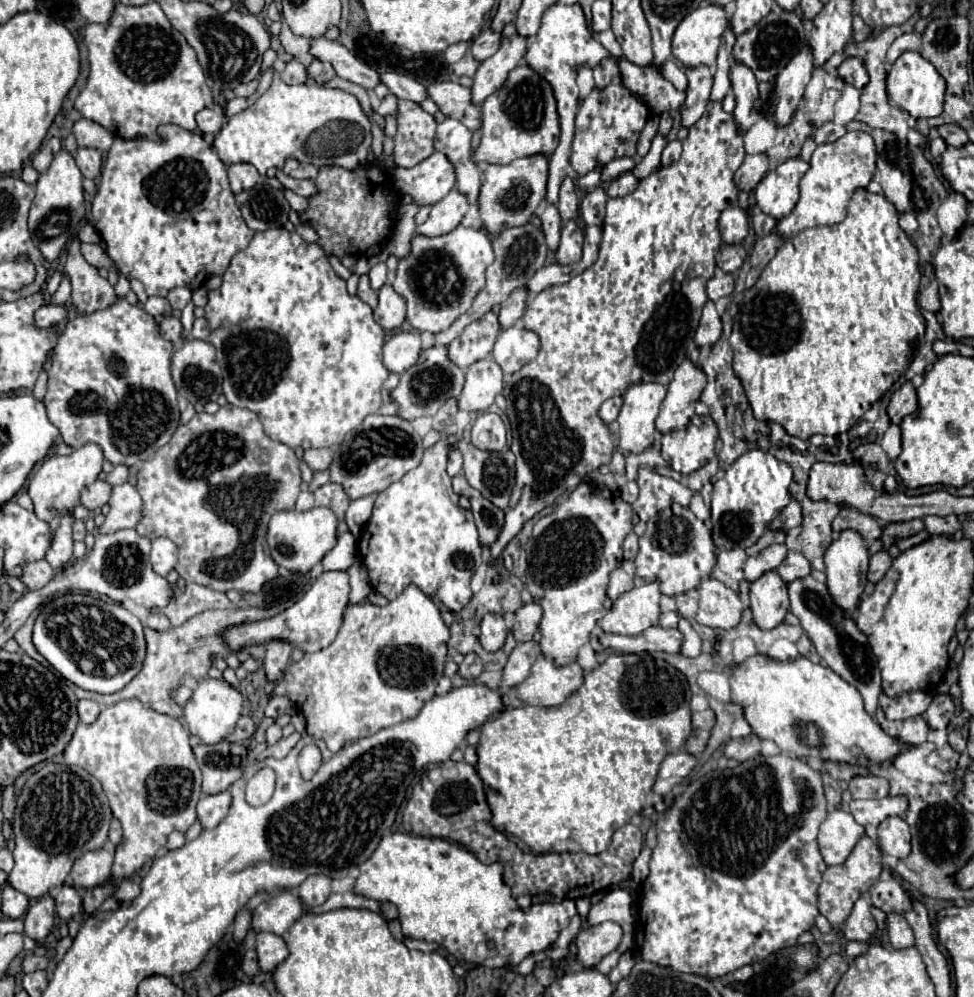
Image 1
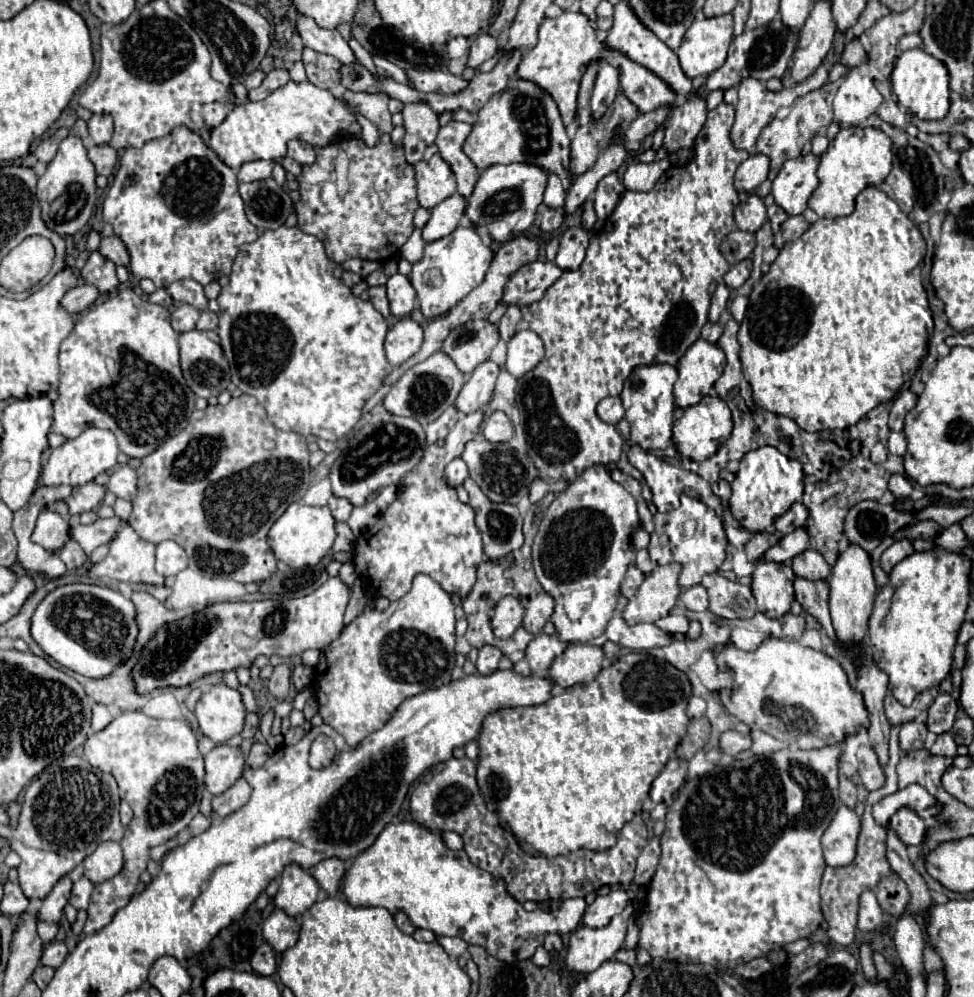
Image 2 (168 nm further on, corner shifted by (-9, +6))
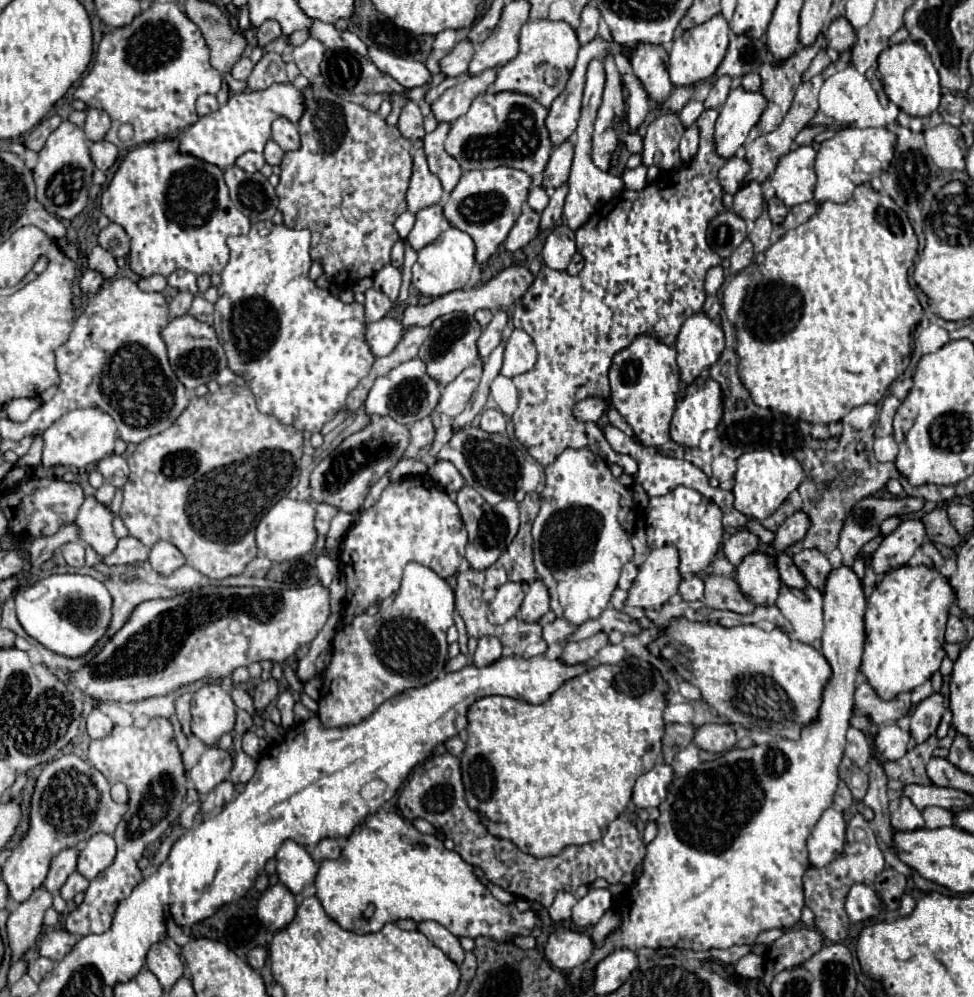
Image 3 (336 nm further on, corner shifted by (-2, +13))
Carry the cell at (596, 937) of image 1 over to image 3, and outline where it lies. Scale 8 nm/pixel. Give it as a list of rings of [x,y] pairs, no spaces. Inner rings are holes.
[[[555,930],[549,934],[545,944],[545,960],[559,970],[569,972],[575,966],[581,966],[589,960],[593,952],[593,942],[587,934],[575,930]]]

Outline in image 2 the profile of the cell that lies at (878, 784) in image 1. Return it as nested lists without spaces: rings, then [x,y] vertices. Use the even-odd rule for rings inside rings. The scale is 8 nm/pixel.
[[[860,747],[856,751],[856,757],[858,757],[858,773],[862,779],[862,785],[868,791],[876,791],[884,787],[886,775],[884,775],[884,767],[880,765],[876,753],[870,747]]]

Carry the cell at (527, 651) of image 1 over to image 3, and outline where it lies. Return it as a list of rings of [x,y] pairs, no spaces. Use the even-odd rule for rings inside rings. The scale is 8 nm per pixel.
[[[557,618],[555,622],[543,626],[543,640],[545,640],[547,644],[565,642],[575,630],[577,630],[575,624],[571,624],[571,622],[565,620],[565,618]]]

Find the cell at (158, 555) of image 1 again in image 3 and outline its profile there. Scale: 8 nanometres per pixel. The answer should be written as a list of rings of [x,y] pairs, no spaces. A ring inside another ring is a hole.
[[[157,542],[149,552],[149,562],[153,570],[161,576],[171,576],[177,568],[185,564],[185,556],[169,542]]]

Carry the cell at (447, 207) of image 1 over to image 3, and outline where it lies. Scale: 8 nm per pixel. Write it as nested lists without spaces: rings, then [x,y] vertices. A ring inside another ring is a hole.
[[[439,204],[423,208],[421,212],[415,214],[415,226],[407,236],[407,242],[413,250],[421,250],[423,246],[431,244],[439,234],[441,234],[441,220],[443,220],[443,210]]]

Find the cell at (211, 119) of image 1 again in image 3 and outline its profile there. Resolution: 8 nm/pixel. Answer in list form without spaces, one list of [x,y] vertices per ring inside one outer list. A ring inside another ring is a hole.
[[[203,94],[197,98],[197,114],[199,116],[215,112],[217,108],[219,108],[219,104],[217,104],[217,98],[213,94]]]

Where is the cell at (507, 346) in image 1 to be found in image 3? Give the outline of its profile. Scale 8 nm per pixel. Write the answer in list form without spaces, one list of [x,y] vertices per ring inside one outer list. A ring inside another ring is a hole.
[[[517,328],[509,332],[501,374],[507,378],[525,374],[535,366],[535,362],[537,362],[537,350],[535,350],[531,336]]]

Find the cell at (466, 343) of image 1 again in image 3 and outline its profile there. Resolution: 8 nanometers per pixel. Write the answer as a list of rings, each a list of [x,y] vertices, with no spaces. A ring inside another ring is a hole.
[[[451,312],[433,320],[429,338],[421,344],[417,358],[427,364],[427,374],[441,386],[453,382],[465,368],[477,362],[477,336],[481,336],[481,326],[477,320],[465,312]]]

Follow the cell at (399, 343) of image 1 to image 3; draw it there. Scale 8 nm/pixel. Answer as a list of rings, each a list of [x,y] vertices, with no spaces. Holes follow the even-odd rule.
[[[385,316],[377,322],[369,322],[365,330],[365,340],[373,356],[387,356],[399,344],[401,336],[403,336],[401,322],[391,316]]]

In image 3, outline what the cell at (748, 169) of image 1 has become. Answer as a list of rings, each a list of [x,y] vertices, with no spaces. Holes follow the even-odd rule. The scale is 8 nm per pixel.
[[[729,158],[725,166],[719,170],[719,184],[727,194],[735,194],[741,188],[745,174],[749,172],[749,164],[745,158]]]

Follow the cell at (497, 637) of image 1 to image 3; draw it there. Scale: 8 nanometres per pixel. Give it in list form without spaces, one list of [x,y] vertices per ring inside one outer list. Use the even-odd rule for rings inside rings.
[[[505,582],[499,586],[495,600],[489,604],[489,622],[491,624],[505,624],[509,618],[517,616],[519,606],[523,602],[523,588],[521,582]]]

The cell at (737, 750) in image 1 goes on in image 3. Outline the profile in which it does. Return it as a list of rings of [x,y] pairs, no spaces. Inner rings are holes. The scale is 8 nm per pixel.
[[[705,724],[695,730],[693,744],[705,752],[727,752],[735,746],[737,734],[729,724]]]

